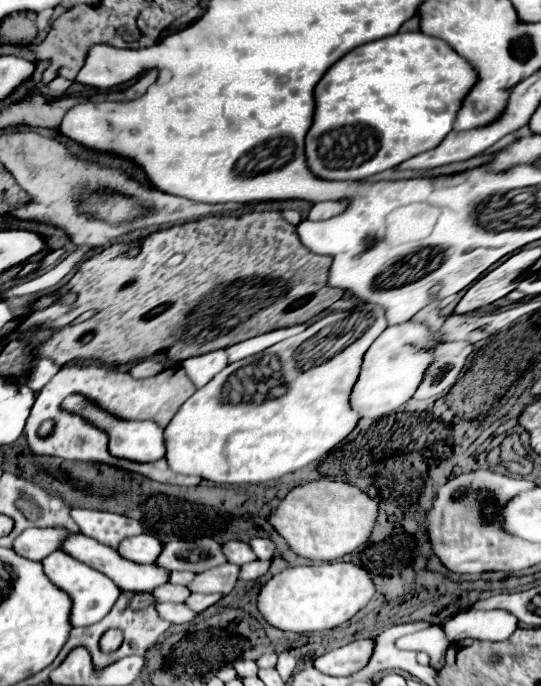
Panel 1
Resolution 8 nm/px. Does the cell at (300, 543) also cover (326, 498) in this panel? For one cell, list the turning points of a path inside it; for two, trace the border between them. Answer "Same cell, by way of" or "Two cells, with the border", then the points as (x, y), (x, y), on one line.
Same cell, by way of (307, 517)

